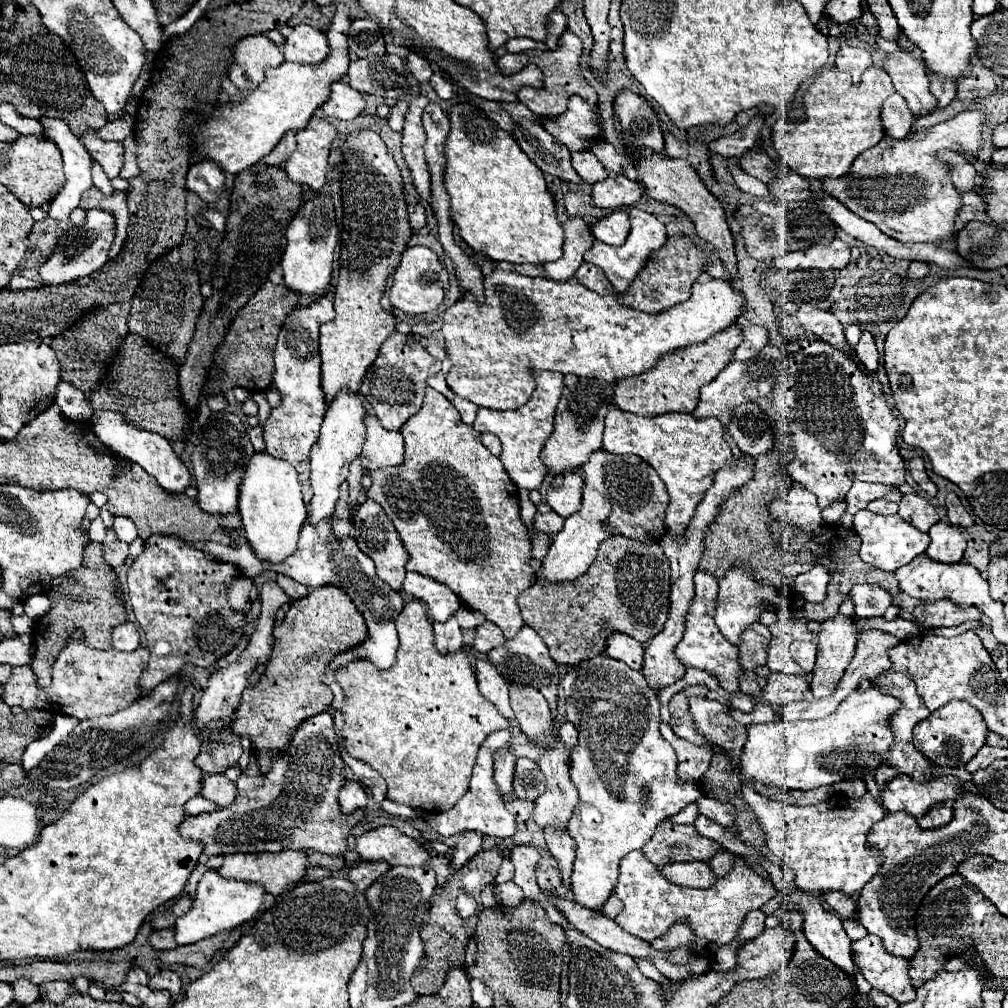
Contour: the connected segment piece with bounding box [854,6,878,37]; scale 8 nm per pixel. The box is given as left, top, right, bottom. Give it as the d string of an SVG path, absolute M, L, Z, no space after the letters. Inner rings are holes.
M867 6L864 7L861 17L857 20L854 20L854 22L855 26L863 25L866 27L871 37L876 37L878 33L877 21Z

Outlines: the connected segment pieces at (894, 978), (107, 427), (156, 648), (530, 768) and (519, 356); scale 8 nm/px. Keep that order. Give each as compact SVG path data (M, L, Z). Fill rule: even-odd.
M867 935L853 943L853 961L861 967L863 977L879 991L891 995L897 1003L915 999L915 987L907 975L907 959L889 955L881 939Z
M99 413L97 417L91 419L91 423L93 423L95 435L103 441L103 445L107 445L107 449L111 449L115 455L121 455L121 457L131 459L133 463L141 465L169 493L183 493L189 487L191 475L189 475L187 467L183 465L183 461L175 455L175 451L167 439L159 437L157 433L137 429L131 423L125 423L125 419L119 417L119 413Z
M153 535L145 541L145 551L131 563L129 573L127 573L127 587L129 587L127 591L131 597L131 605L133 605L139 625L145 631L145 637L149 641L149 653L151 653L149 663L143 669L141 679L139 679L141 695L149 695L159 683L177 675L185 663L209 667L235 647L235 643L239 641L243 633L245 617L241 613L233 613L231 607L227 605L225 583L237 575L239 571L233 565L213 563L205 559L201 549L191 547L189 543L177 537Z
M519 757L517 765L515 765L513 787L515 787L515 795L519 799L535 801L545 789L545 777L543 777L543 771L539 769L539 765L527 757Z
M493 271L485 277L485 303L479 305L471 295L459 299L443 313L441 333L445 337L445 351L453 367L447 373L447 385L467 401L491 409L517 409L533 393L535 381L531 371L551 369L563 375L573 373L579 377L595 377L609 383L643 373L659 363L667 353L685 349L689 345L705 343L715 333L731 325L743 307L743 295L737 293L727 281L711 279L691 287L691 297L661 313L643 313L623 307L619 295L599 295L579 283L577 277L569 281L551 281L543 277L525 277L515 271Z

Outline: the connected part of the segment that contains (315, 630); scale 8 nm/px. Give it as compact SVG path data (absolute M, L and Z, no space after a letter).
M321 587L309 589L309 595L299 601L291 601L283 623L273 629L273 637L275 643L265 671L259 681L243 693L237 719L233 721L235 735L251 737L263 773L271 769L271 753L287 749L291 733L299 723L331 707L333 693L323 683L327 665L339 653L361 645L369 633L361 613L341 589Z

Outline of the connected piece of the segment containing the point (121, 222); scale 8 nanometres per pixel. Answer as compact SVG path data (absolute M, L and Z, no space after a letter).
M91 187L89 195L91 199L91 207L93 209L103 209L103 211L109 211L113 213L115 217L115 225L117 225L117 235L115 235L115 241L111 245L111 251L109 251L109 259L115 259L123 247L123 241L125 241L125 229L127 229L127 223L129 223L129 211L127 211L127 193L125 191L113 191L111 195L103 195L101 191L97 191L95 187Z

